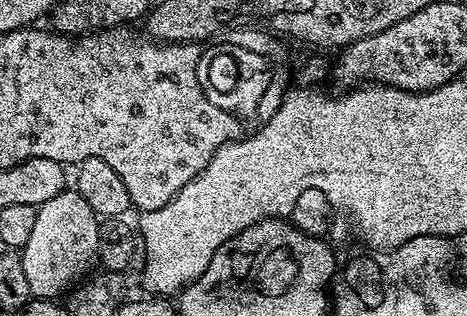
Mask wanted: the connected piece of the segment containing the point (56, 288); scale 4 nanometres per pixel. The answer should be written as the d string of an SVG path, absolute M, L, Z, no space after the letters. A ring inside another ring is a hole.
M76 190L60 192L51 198L51 202L40 205L31 238L27 238L27 246L21 252L23 271L27 273L27 282L31 285L31 297L51 300L60 297L65 287L68 289L74 282L80 281L98 259L99 236L99 217Z

